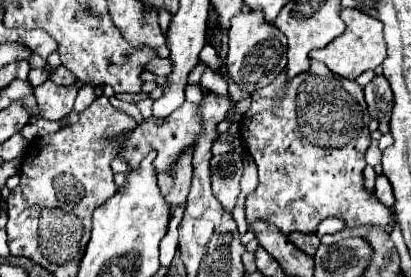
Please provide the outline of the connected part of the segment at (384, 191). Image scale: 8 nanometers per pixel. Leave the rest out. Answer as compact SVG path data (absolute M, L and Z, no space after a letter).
M380 174L378 178L376 178L376 198L384 204L384 206L388 206L390 210L392 210L392 202L394 202L394 194L392 194L392 186L390 186L390 182L388 182L388 178L384 178L384 174Z

